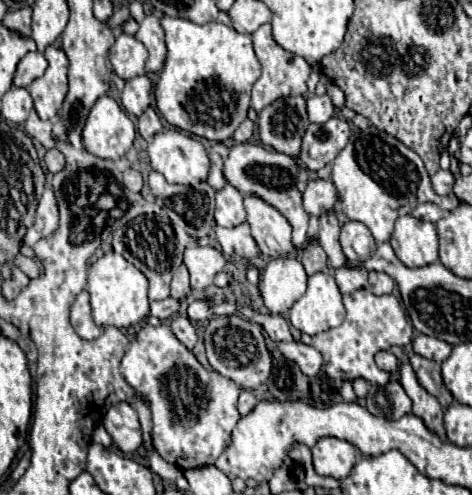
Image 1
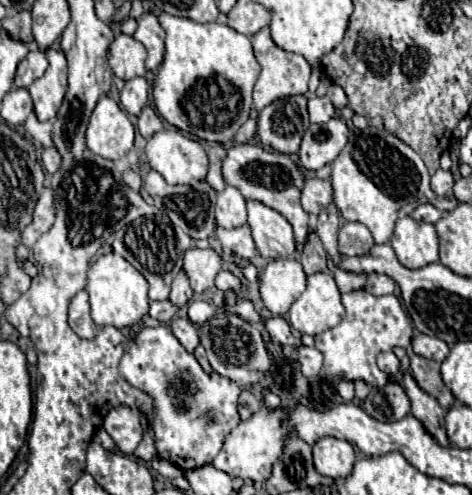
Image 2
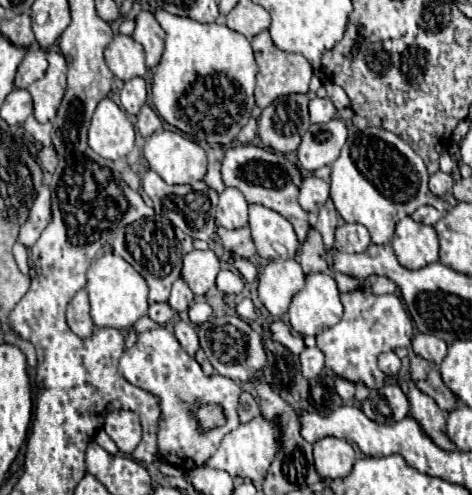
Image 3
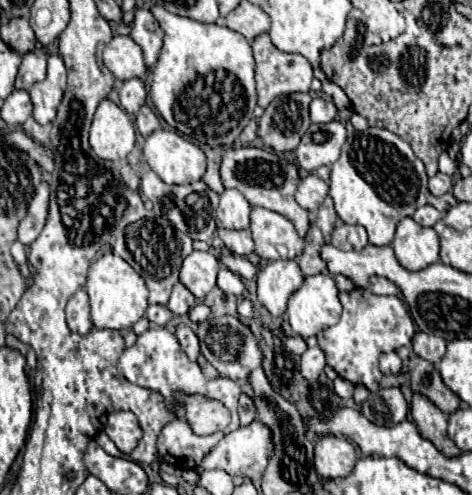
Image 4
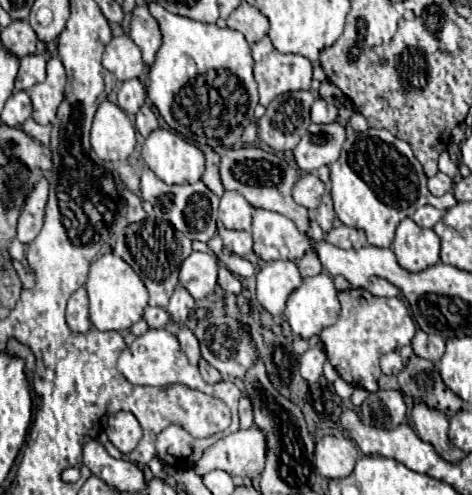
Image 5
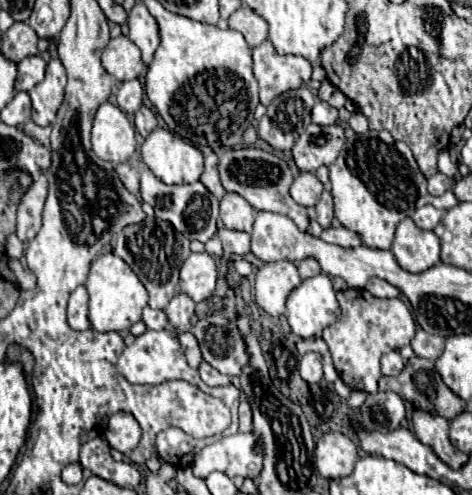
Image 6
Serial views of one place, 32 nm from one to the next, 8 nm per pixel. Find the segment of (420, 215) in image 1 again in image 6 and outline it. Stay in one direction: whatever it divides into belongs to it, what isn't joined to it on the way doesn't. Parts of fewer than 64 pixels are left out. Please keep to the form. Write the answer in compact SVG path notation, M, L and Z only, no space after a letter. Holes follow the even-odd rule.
M426 204L426 206L422 206L422 208L418 208L418 210L414 212L412 220L414 220L416 226L422 228L422 230L434 230L436 224L440 224L442 216L444 216L444 210L438 210L438 208L434 208L432 204Z

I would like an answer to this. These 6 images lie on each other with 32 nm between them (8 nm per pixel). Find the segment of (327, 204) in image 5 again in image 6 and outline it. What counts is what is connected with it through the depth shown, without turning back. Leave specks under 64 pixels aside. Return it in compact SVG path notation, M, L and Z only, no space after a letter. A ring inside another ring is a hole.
M328 188L320 196L320 202L316 204L316 212L318 212L320 226L328 228L332 224L332 218L334 218L334 202L332 202L332 194Z

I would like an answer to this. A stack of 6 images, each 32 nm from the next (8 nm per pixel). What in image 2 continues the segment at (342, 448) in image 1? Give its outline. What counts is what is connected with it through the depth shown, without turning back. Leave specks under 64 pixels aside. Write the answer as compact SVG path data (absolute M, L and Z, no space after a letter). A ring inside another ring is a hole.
M322 438L314 444L316 472L328 478L344 478L352 472L356 452L350 442L338 438Z

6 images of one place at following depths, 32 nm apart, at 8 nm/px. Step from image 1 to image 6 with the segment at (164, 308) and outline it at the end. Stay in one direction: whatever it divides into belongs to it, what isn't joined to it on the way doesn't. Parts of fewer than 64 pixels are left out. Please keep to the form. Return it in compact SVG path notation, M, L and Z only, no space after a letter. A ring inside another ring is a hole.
M144 308L142 314L142 322L146 324L148 330L164 330L166 328L166 314L162 310L152 310L152 308Z

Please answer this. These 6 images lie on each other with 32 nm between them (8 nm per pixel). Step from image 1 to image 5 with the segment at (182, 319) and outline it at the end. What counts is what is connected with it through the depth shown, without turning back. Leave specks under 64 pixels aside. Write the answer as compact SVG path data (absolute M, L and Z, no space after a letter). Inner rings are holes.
M180 328L178 330L178 340L180 340L180 346L182 346L182 350L184 350L184 354L188 356L188 362L190 364L198 364L200 362L200 348L198 348L198 340L196 340L196 336L192 334L192 330L190 328Z

